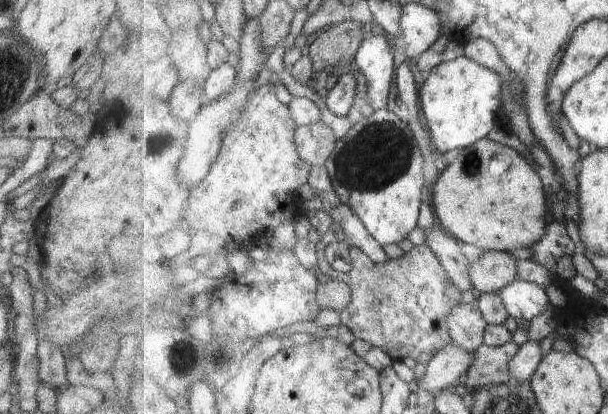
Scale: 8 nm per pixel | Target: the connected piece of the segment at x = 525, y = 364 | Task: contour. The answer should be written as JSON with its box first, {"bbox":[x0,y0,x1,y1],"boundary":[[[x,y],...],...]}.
{"bbox":[509,340,545,384],"boundary":[[[541,340],[528,341],[522,345],[519,354],[509,364],[515,383],[523,384],[532,380],[545,355],[541,348]]]}

